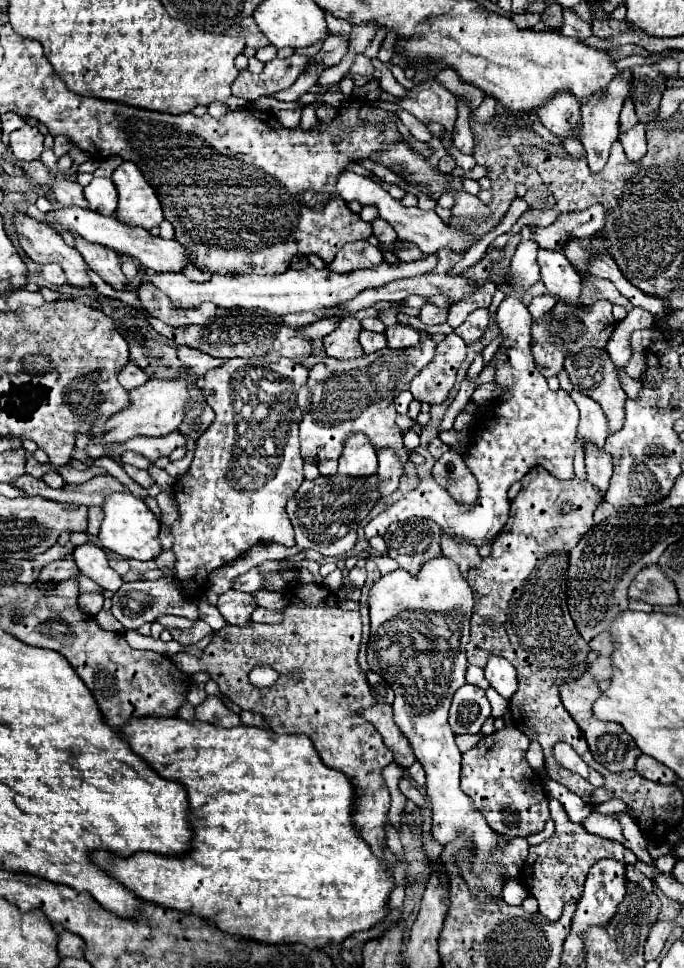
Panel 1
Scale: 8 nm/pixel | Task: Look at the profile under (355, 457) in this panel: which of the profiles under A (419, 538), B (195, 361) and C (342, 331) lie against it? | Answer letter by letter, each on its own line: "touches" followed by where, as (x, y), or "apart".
A: apart
B: apart
C: apart

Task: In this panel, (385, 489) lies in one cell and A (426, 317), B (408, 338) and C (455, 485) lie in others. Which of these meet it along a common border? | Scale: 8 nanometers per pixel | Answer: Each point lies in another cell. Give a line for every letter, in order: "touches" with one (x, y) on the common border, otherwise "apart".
A: apart
B: apart
C: apart

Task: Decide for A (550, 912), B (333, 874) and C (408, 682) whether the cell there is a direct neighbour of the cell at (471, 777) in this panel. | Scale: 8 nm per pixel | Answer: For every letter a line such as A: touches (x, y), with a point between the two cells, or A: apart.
A: touches (549, 808)
B: apart
C: touches (481, 810)

